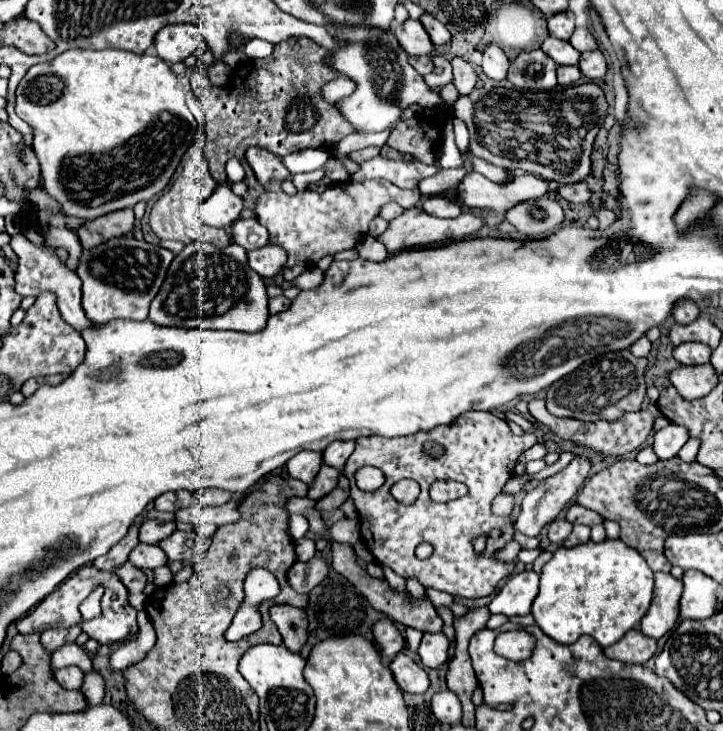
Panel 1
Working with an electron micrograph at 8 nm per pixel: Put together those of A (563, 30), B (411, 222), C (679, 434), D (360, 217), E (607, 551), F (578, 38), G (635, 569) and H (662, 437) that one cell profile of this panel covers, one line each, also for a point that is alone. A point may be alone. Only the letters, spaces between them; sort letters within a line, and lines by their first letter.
A
B
C H
D
E G
F

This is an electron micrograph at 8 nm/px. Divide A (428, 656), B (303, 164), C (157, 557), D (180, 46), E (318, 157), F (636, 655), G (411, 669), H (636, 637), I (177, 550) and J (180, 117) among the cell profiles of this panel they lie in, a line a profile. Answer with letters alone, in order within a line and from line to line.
A
B E
C
D
F H
G
I
J

